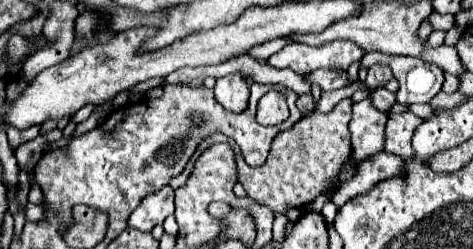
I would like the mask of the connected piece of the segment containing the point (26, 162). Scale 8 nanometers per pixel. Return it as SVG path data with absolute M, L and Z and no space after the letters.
M36 136L34 140L28 140L16 148L16 160L22 168L28 168L32 172L32 166L42 158L46 148L48 140L44 136Z

